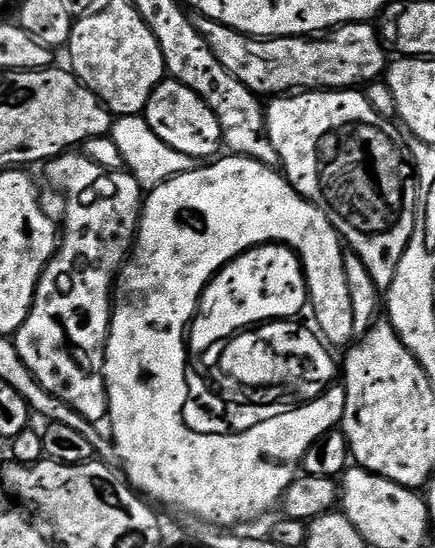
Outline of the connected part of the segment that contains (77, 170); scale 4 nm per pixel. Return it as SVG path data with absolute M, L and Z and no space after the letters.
M84 152L60 154L57 158L51 158L44 163L43 170L45 170L46 176L49 177L50 184L55 189L62 190L65 193L65 226L63 222L63 233L59 238L57 255L49 261L49 267L46 268L39 280L37 291L33 297L31 312L27 316L25 323L16 332L17 351L23 360L23 364L27 364L27 368L31 368L35 380L39 380L39 384L43 384L43 388L47 388L47 392L51 392L55 396L59 396L59 400L71 404L71 408L75 408L75 412L80 412L81 415L87 416L87 420L101 424L106 421L109 413L109 397L105 391L105 345L109 339L109 322L113 319L115 283L117 275L121 273L121 267L125 265L133 249L137 236L137 228L141 220L143 191L138 182L125 170L104 170L99 168L99 164L95 164Z

